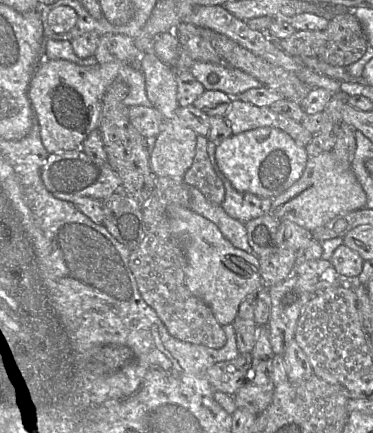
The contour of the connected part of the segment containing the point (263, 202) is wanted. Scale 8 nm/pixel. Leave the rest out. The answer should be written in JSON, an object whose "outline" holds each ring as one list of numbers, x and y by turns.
{"outline":[[209,140,208,154,210,162,217,176,223,182,225,188,225,198,221,204,225,212,231,218,244,224,252,219,269,214,273,199,237,191,218,167,215,157,216,148,217,145]]}

